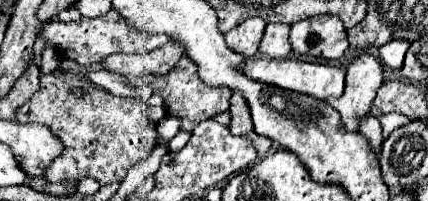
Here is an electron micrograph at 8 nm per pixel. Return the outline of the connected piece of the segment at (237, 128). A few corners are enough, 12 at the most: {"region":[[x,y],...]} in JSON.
{"region":[[239,92],[231,96],[229,130],[243,136],[263,158],[271,140],[253,130],[247,102]]}

